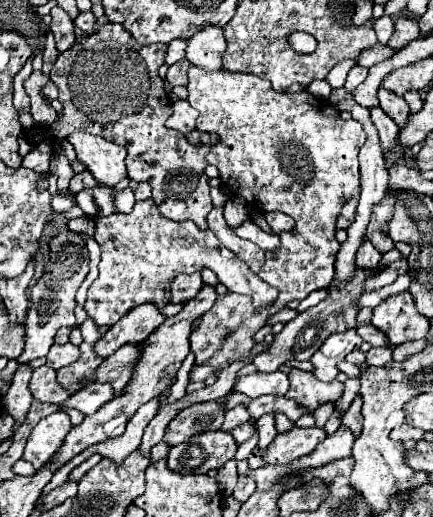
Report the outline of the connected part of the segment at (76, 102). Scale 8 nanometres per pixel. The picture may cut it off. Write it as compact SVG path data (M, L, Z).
M107 23L97 29L93 35L87 35L85 41L75 43L67 53L61 53L57 63L53 65L51 79L59 89L59 101L63 111L49 131L53 139L67 139L69 133L85 131L93 135L101 135L107 141L113 141L127 149L127 173L129 179L141 183L147 181L153 187L153 201L159 205L161 215L171 221L195 221L199 229L207 229L207 213L211 211L211 197L209 197L209 177L205 175L205 155L209 147L195 147L191 145L185 135L167 129L165 122L171 115L171 100L163 91L163 83L159 77L159 67L165 63L167 45L165 43L151 43L139 45L133 37L117 23Z

